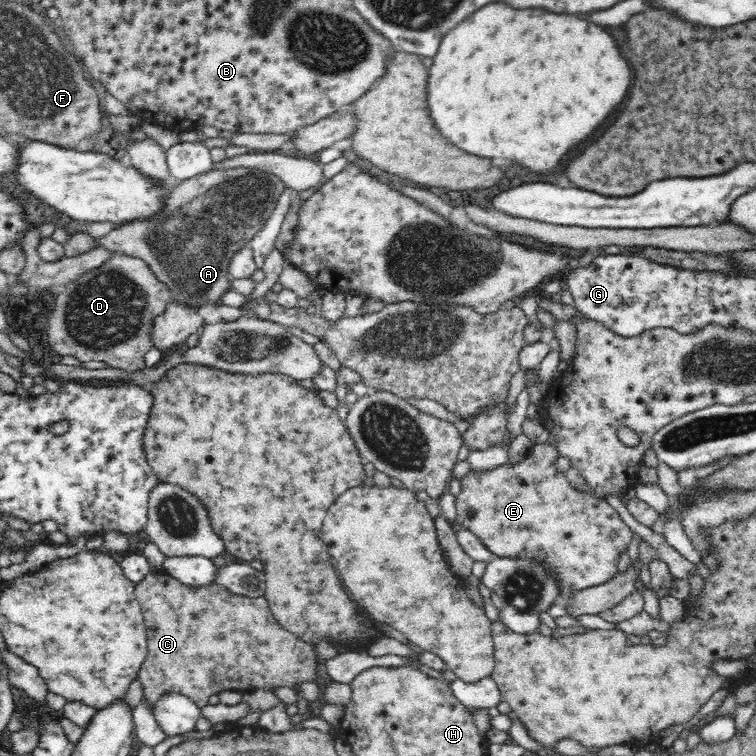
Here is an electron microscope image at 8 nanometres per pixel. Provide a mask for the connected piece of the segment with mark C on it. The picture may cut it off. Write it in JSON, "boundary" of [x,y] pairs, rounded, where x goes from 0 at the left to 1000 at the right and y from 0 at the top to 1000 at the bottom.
{"boundary":[[[202,755],[196,759],[193,765],[177,771],[177,788],[185,798],[189,819],[193,827],[193,860],[194,865],[188,873],[184,884],[184,899],[189,907],[189,918],[194,926],[201,930],[209,918],[220,915],[220,913],[234,913],[246,921],[254,922],[265,934],[275,930],[275,923],[280,918],[288,918],[294,913],[320,913],[344,911],[352,905],[358,907],[386,907],[394,901],[413,901],[417,894],[417,865],[415,853],[406,851],[402,845],[397,844],[390,836],[384,836],[364,815],[356,803],[353,791],[347,788],[320,788],[315,787],[306,780],[299,779],[294,774],[284,771],[275,778],[250,778],[239,772],[233,765],[224,762],[216,757]]]}

